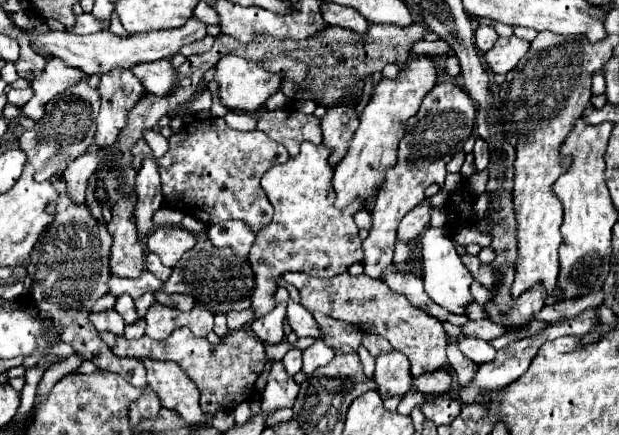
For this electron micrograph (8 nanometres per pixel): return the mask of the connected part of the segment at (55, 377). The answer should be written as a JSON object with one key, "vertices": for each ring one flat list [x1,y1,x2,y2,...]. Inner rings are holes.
{"vertices":[[69,356,69,358,65,358,65,360,57,362,55,366,51,366,51,368,43,374,43,378,41,378,39,386,37,386,37,396,45,398,45,394,49,394,51,388,53,388,65,374,77,370,77,368,81,366,81,362,83,362,83,360,77,358,77,356]]}

